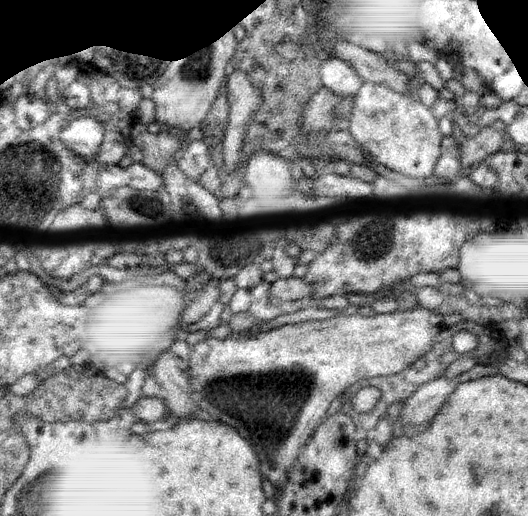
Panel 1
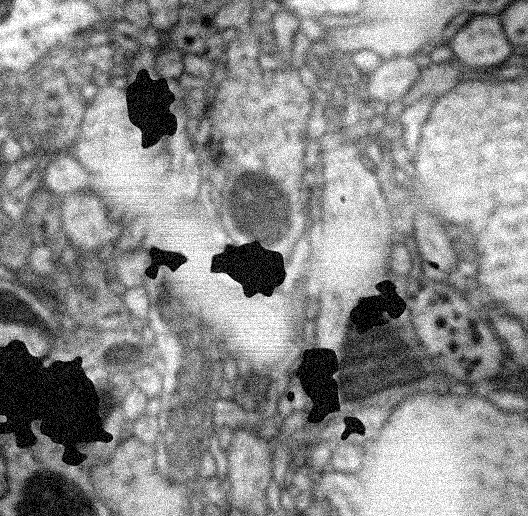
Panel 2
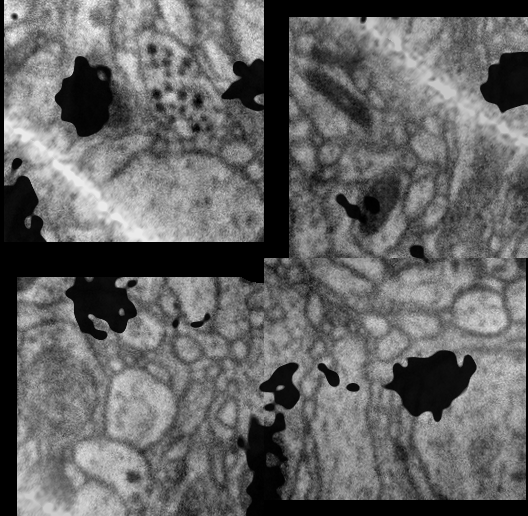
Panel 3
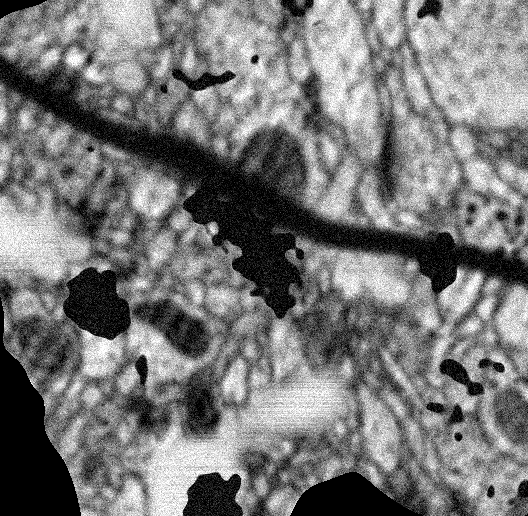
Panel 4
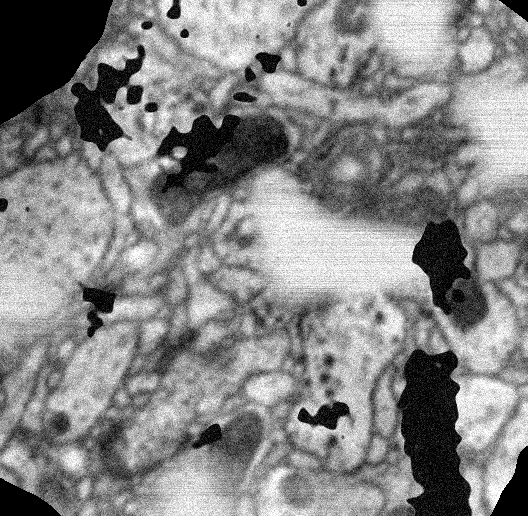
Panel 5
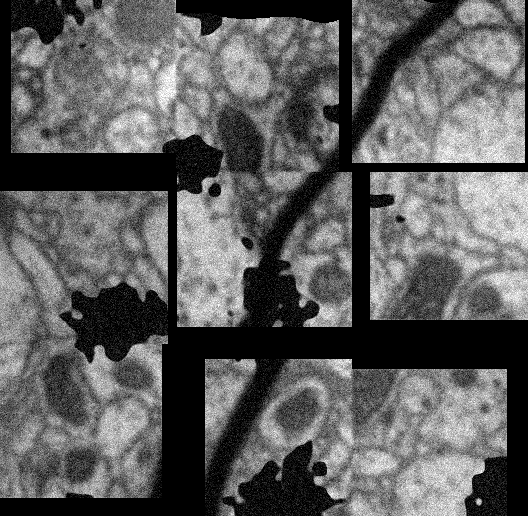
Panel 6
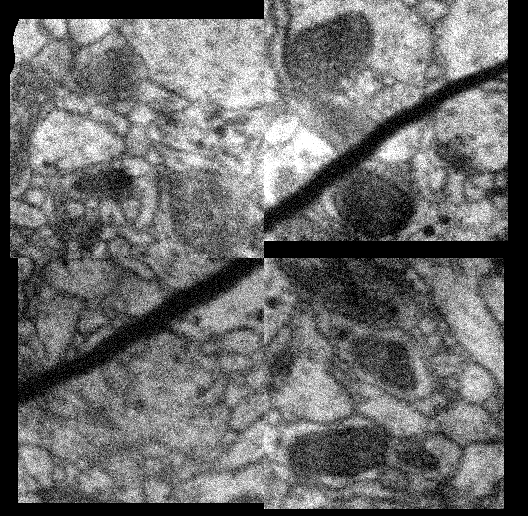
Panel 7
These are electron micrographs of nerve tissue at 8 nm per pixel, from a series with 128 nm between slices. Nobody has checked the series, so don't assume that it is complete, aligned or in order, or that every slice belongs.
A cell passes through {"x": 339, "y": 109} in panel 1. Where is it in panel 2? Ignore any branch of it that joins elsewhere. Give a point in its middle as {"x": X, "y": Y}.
{"x": 85, "y": 220}

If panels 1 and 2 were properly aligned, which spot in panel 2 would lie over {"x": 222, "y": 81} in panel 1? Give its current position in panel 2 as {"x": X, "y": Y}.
{"x": 10, "y": 283}

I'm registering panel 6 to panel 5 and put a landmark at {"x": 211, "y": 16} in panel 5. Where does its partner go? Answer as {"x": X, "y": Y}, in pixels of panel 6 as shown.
{"x": 453, "y": 488}

